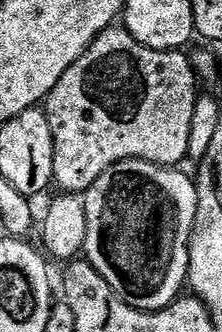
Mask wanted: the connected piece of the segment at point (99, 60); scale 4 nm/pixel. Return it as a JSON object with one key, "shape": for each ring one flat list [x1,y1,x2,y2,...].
{"shape":[[111,26,106,28,88,46,85,54,78,59,73,66,56,82,56,86,50,91,50,95,44,101,44,111,48,118,48,126,52,130,52,146,54,147,54,179,55,185,59,184,63,193,84,194,114,164,119,164,122,160,147,160,153,164,164,164,167,166,181,165,181,160,188,157,188,138,192,131,192,110,196,106,200,95,200,85,195,77,190,65,189,55,185,51,175,50,165,52,164,50,152,50,126,31,122,26]]}

